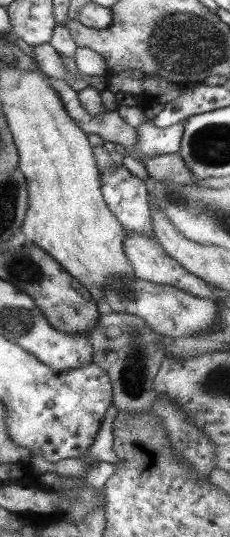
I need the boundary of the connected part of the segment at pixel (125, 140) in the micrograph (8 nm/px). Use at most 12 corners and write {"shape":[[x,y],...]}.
{"shape":[[46,77],[65,113],[87,135],[132,147],[135,128],[108,105],[89,116],[67,81]]}

